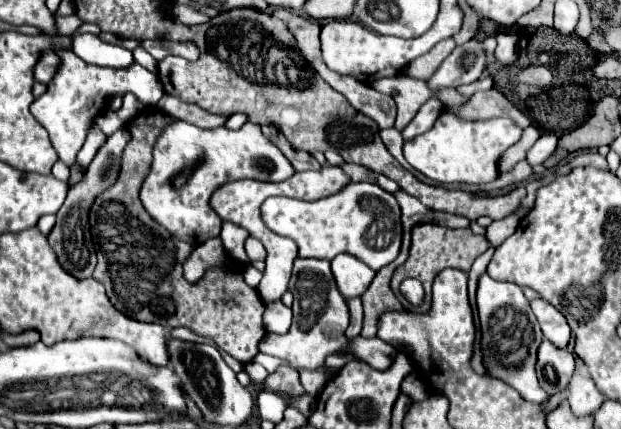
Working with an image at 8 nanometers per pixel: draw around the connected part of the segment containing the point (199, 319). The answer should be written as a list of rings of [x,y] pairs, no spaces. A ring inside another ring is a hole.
[[[151,106],[143,108],[143,114],[127,125],[131,140],[123,150],[119,176],[95,198],[89,212],[91,236],[99,258],[93,278],[105,286],[107,298],[121,314],[137,322],[155,322],[165,328],[185,326],[199,336],[215,340],[221,350],[241,364],[247,364],[259,354],[259,342],[265,336],[265,326],[261,322],[263,300],[257,290],[245,284],[241,272],[219,267],[207,270],[199,284],[187,282],[183,276],[183,262],[193,246],[163,230],[145,212],[139,200],[139,186],[151,166],[151,146],[169,120],[173,118]]]

